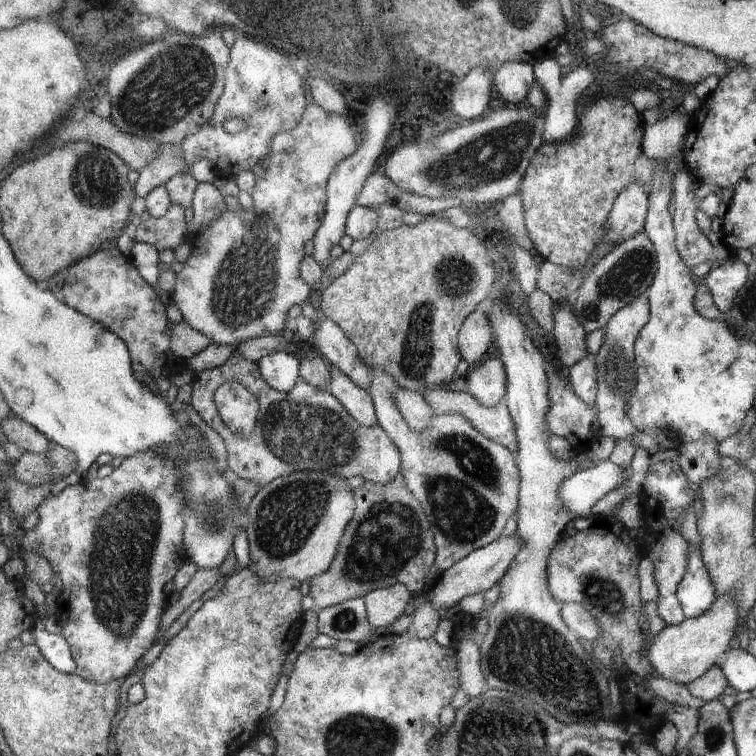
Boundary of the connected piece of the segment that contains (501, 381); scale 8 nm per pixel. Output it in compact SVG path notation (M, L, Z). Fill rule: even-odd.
M493 358L470 369L466 375L468 392L477 398L483 406L497 406L508 394L508 371L503 360Z

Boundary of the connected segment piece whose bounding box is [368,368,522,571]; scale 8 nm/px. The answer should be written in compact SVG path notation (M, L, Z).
M373 368L371 372L373 377L368 393L373 397L379 424L402 454L402 474L406 478L407 488L425 508L438 550L436 566L443 571L449 570L472 552L499 540L509 518L518 512L522 478L516 457L506 446L487 438L459 412L443 414L432 410L429 428L423 432L415 432L395 404L395 394L391 389L397 385L393 376L381 368Z

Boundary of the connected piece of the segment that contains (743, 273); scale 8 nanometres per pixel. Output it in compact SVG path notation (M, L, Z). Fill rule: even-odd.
M733 255L729 260L716 263L703 278L709 288L713 304L727 314L733 302L733 296L743 286L748 274L747 265Z

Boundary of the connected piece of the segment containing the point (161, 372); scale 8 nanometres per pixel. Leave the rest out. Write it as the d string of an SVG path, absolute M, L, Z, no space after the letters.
M113 245L109 250L101 250L66 268L64 276L63 300L73 310L97 320L123 340L131 353L134 372L145 372L154 381L156 378L169 379L173 376L175 368L162 368L167 366L167 362L180 364L174 375L183 370L185 358L173 350L173 332L169 328L165 304L159 300L155 288L143 281L129 254Z

